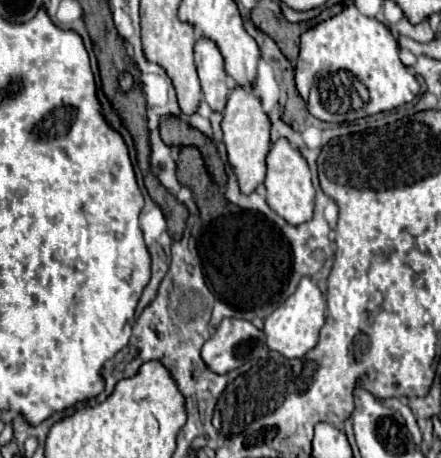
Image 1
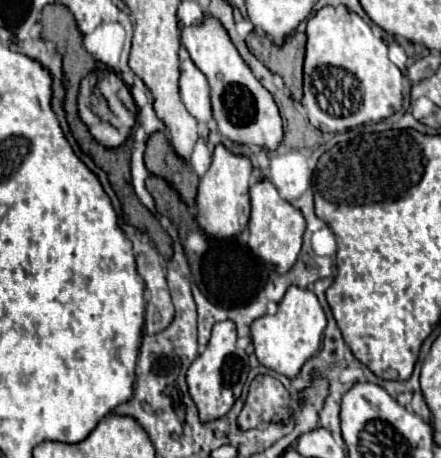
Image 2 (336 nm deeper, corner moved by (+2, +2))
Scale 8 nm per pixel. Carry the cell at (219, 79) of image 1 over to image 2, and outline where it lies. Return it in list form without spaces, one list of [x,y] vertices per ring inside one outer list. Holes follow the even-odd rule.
[[[184,59],[180,65],[180,95],[186,109],[200,123],[208,123],[212,119],[210,85],[206,75],[194,65],[192,59]]]

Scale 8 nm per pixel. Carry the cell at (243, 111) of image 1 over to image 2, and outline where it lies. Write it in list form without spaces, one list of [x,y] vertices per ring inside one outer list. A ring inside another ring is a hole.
[[[222,143],[214,149],[214,159],[206,175],[200,179],[198,187],[198,223],[206,231],[206,235],[216,239],[228,239],[238,235],[250,219],[250,175],[252,175],[252,163],[246,155],[236,155]]]

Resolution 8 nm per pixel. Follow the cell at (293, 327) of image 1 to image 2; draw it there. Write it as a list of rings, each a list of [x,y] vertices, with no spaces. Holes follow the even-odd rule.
[[[290,285],[284,299],[278,303],[274,315],[264,315],[252,323],[252,343],[258,361],[286,377],[296,377],[306,359],[310,359],[318,347],[326,327],[326,315],[318,303],[318,297],[302,287]]]

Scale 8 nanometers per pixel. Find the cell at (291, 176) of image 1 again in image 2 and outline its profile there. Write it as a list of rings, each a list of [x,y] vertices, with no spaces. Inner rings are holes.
[[[260,179],[250,187],[250,239],[248,247],[256,257],[260,257],[264,263],[276,265],[278,273],[286,273],[298,259],[300,247],[302,247],[302,235],[306,229],[306,219],[298,207],[288,203],[280,197],[278,189],[268,181]]]

